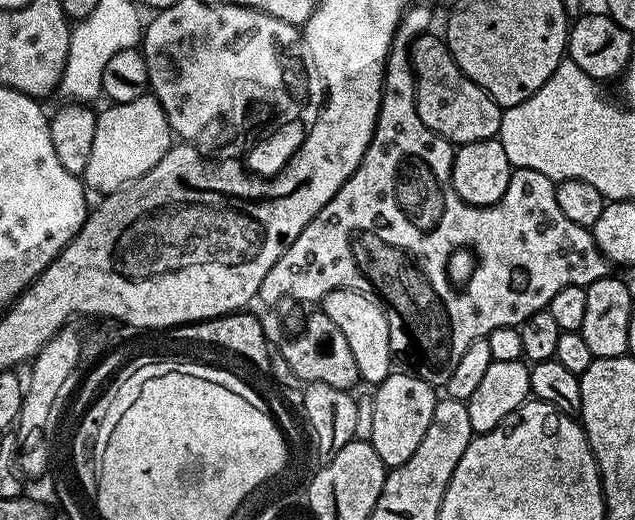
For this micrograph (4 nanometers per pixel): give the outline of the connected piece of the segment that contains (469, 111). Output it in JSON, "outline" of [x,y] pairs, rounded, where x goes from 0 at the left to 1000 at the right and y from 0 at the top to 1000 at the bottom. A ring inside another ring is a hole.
{"outline":[[[680,60],[665,62],[644,90],[650,148],[657,160],[657,217],[666,227],[666,242],[715,281],[778,267],[789,252],[789,202],[723,135],[699,75],[682,67]]]}

